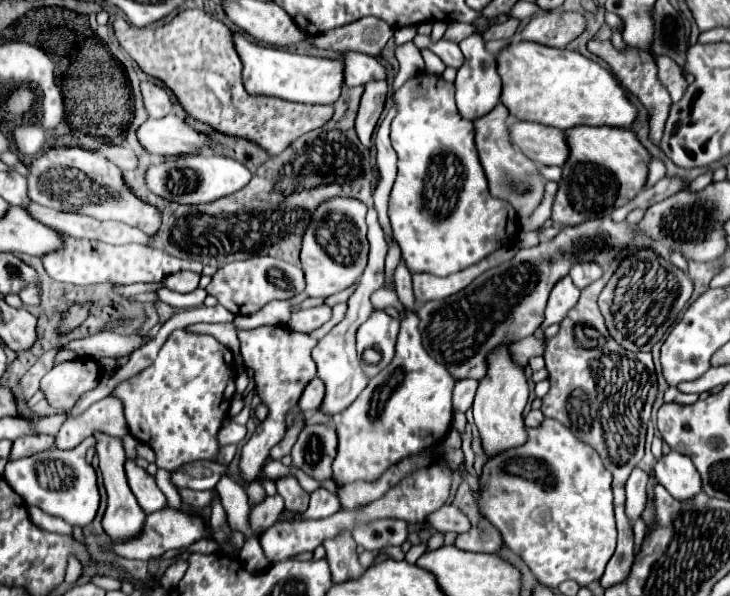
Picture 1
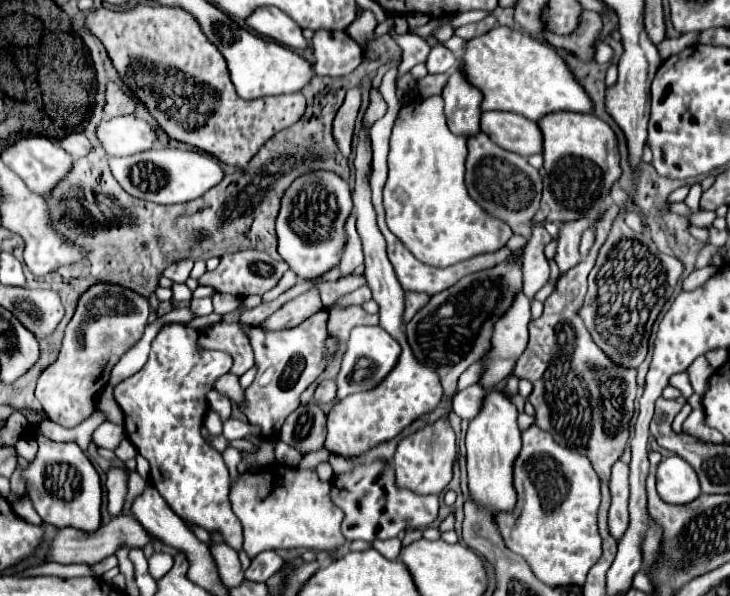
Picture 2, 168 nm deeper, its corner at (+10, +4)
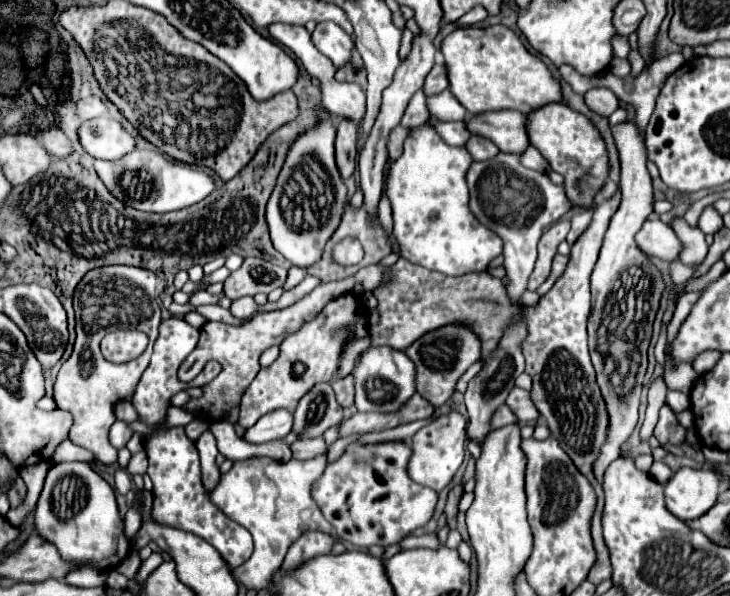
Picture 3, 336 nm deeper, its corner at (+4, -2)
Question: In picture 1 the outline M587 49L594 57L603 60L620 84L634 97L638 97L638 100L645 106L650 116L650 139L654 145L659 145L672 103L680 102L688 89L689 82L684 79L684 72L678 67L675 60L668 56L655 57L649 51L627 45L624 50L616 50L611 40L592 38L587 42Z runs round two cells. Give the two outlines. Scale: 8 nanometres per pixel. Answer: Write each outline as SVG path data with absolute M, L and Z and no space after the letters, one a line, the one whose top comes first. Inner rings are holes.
M595 38L587 42L587 49L594 57L603 60L620 84L622 84L627 91L630 91L634 97L638 97L638 100L645 106L650 116L650 139L652 139L654 145L659 145L673 101L663 81L659 79L655 56L644 49L627 45L624 50L616 50L616 48L612 46L611 40L596 40Z
M668 56L655 57L655 60L658 66L659 79L663 81L670 93L671 100L673 103L680 102L689 86L689 82L684 79L684 72L678 67L675 60L668 58Z

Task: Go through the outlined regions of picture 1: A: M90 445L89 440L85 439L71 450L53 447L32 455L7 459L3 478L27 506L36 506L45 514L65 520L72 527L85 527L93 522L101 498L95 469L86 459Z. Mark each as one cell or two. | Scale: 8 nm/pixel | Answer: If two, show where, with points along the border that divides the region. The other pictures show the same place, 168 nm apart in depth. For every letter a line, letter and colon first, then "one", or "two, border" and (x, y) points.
A: one

